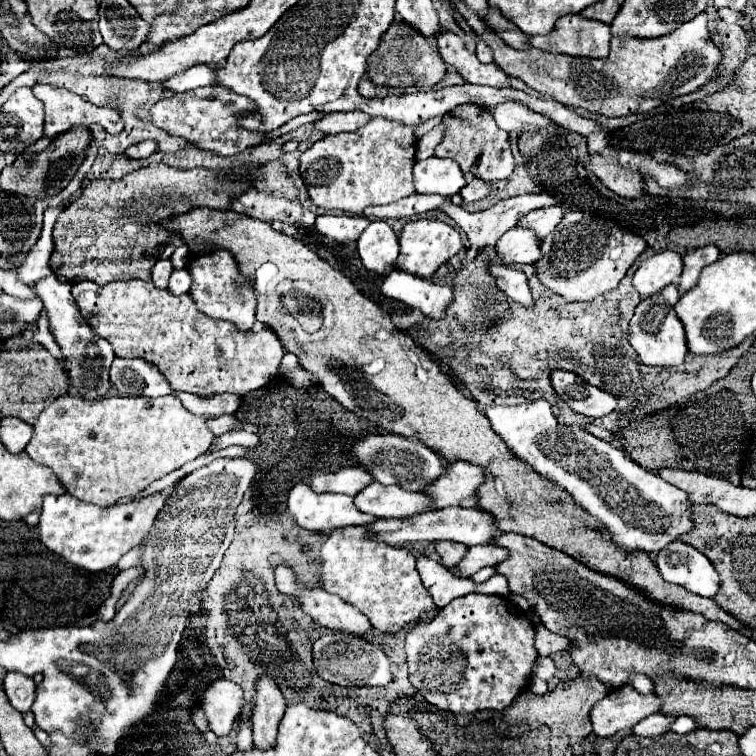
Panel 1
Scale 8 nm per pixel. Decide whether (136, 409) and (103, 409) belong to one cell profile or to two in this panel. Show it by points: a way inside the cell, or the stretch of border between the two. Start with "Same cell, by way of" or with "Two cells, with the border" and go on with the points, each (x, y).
Same cell, by way of (119, 411)

